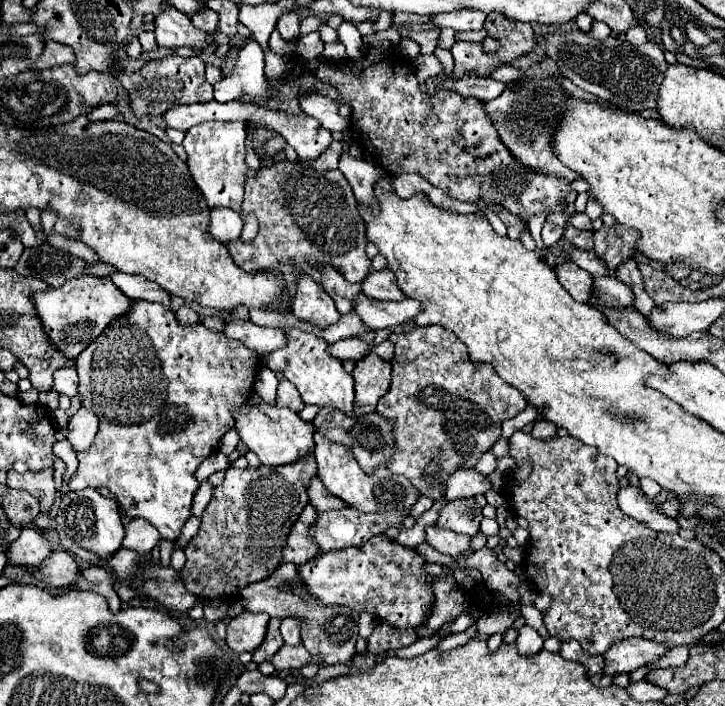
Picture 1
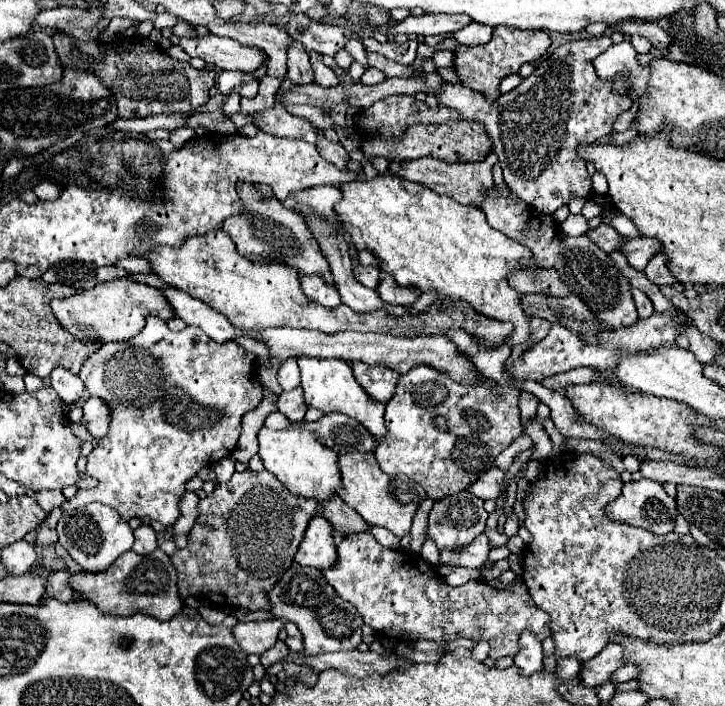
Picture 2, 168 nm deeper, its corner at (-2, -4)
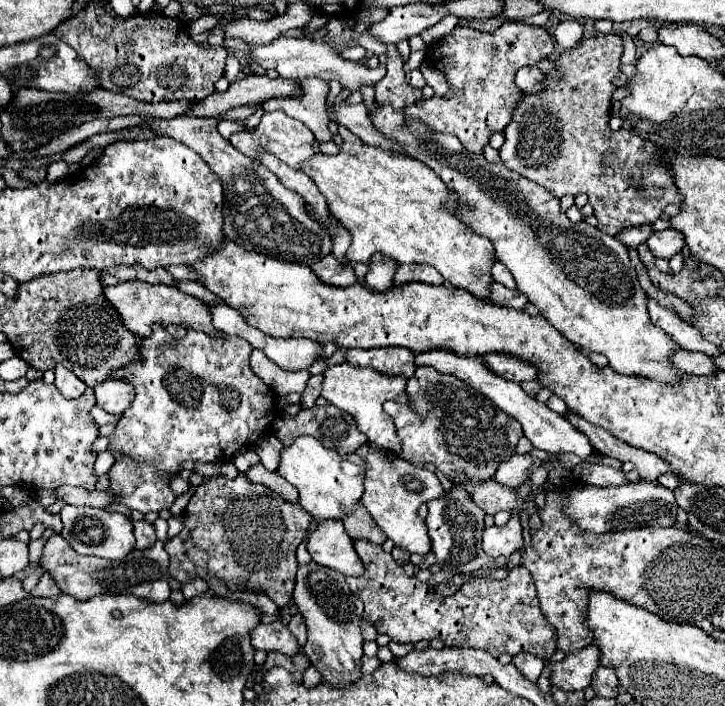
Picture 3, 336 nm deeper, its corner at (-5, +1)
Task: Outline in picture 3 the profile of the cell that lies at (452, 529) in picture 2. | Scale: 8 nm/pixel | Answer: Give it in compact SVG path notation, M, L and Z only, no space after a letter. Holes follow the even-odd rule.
M459 487L447 493L443 499L435 499L427 503L425 523L429 527L429 535L433 537L433 553L443 571L451 571L459 575L459 573L471 573L479 569L495 569L506 564L506 557L487 557L481 549L481 533L485 529L483 517L485 517L485 511L473 505L471 497Z

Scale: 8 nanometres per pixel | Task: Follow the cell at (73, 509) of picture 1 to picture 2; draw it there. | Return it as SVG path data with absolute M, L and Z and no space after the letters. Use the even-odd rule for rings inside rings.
M92 502L78 510L66 510L58 520L56 530L60 536L58 542L88 572L104 572L120 554L128 552L134 542L130 524L112 506L100 502Z

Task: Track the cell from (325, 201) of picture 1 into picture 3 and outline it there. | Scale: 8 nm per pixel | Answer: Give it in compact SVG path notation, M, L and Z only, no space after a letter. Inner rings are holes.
M381 253L371 257L369 273L365 275L365 285L373 291L387 291L393 287L393 275L397 271L397 263L391 259L381 257Z

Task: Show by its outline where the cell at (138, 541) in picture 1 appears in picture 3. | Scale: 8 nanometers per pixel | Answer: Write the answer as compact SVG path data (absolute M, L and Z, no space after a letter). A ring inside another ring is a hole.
M143 519L143 521L133 521L133 533L135 533L135 537L137 537L137 549L151 547L151 545L157 541L153 525L147 523L145 519Z

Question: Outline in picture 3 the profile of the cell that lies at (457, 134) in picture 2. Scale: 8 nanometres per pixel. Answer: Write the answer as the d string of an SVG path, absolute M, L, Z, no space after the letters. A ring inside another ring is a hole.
M505 21L493 33L477 31L471 27L457 25L449 35L441 37L425 53L425 63L445 73L449 93L445 97L421 99L405 109L409 117L417 117L433 131L453 133L471 153L483 153L491 133L503 131L515 105L521 101L521 89L515 85L517 69L535 65L553 53L553 37L543 27L533 27L523 21Z

